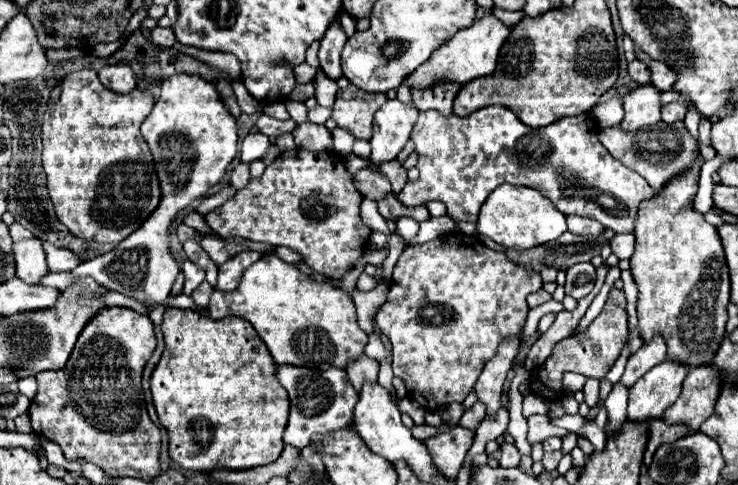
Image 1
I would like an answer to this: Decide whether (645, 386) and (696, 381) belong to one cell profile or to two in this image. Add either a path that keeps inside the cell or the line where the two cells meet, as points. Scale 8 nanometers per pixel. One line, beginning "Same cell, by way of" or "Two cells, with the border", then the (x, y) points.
Two cells, with the border (662, 418), (664, 411), (678, 400), (682, 392), (684, 379), (688, 376), (691, 368)

